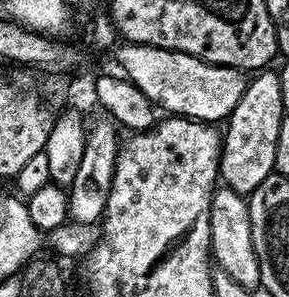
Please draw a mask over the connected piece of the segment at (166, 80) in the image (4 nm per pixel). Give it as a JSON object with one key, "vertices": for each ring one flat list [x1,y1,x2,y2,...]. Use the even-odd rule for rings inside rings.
{"vertices":[[122,41,116,47,116,52,117,62,121,65,120,73,133,82,135,88,139,88,139,92,143,92,143,96,147,96,154,107,161,109,162,106,164,113,169,116,196,118,198,122,210,124,220,123,228,119,239,104,247,85,246,71,204,62,202,58,178,50]]}

